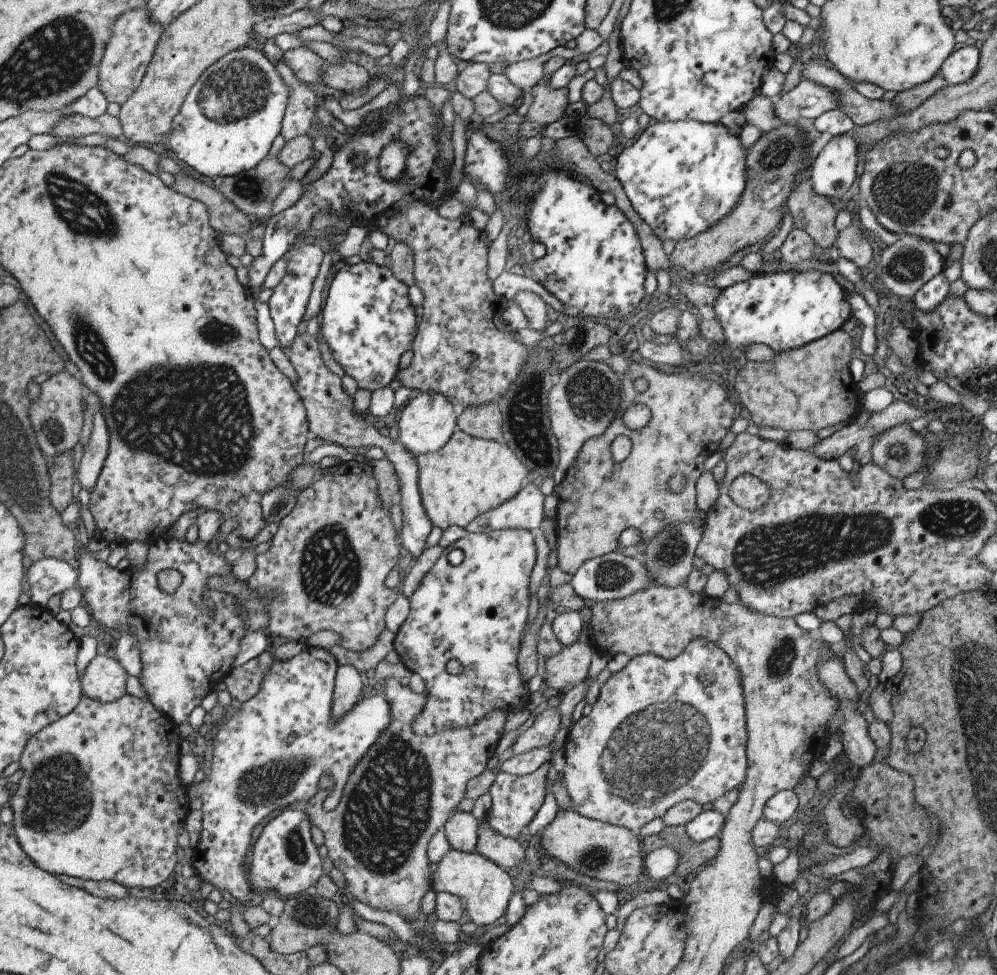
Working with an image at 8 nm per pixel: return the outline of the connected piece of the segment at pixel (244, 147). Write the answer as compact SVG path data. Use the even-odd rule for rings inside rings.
M244 46L233 50L204 70L188 91L180 112L174 117L166 148L198 174L212 179L243 173L270 156L272 142L281 134L281 122L290 94L291 88L260 49Z

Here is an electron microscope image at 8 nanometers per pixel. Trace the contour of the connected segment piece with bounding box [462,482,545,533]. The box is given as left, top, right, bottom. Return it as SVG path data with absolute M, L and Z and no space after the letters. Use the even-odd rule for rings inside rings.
M536 483L524 484L516 496L476 517L462 532L490 533L504 529L537 530L542 524L544 494Z

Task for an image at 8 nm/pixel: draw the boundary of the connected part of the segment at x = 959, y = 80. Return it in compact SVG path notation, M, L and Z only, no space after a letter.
M960 45L941 64L940 74L948 85L959 85L968 82L976 74L979 64L979 50Z

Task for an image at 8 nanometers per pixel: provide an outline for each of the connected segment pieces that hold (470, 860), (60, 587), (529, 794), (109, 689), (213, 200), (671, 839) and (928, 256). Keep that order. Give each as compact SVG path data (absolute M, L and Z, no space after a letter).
M450 849L440 860L440 866L432 874L431 888L437 893L448 891L458 895L463 901L472 922L482 928L490 928L503 920L510 897L513 895L512 876L506 869L498 866L475 852L465 853Z
M42 559L25 568L26 580L30 584L31 604L46 606L48 599L60 595L76 586L79 578L75 562L58 559Z
M549 762L544 763L534 772L524 776L516 776L504 771L498 773L489 788L489 793L492 795L492 808L490 808L487 820L482 823L488 823L494 830L497 830L505 837L515 837L523 841L522 830L528 826L544 802L544 797L546 796L546 778L550 766Z
M102 654L89 662L79 681L84 696L109 703L126 693L127 675L114 657L108 658Z
M180 172L173 175L176 179L176 191L193 199L202 201L209 210L209 219L214 230L222 235L237 234L246 242L246 234L251 231L253 222L231 200L219 193L212 185L190 178Z
M685 825L666 826L656 835L641 838L640 842L642 859L645 859L653 850L662 847L674 849L678 856L675 874L680 875L700 870L702 864L708 866L719 849L718 837L697 843L689 837Z
M902 233L900 238L892 245L886 245L882 249L881 272L879 275L882 286L888 288L903 298L904 300L911 300L914 293L928 282L934 275L944 270L944 259L938 250L934 247L935 242L932 239L921 237L913 234Z

